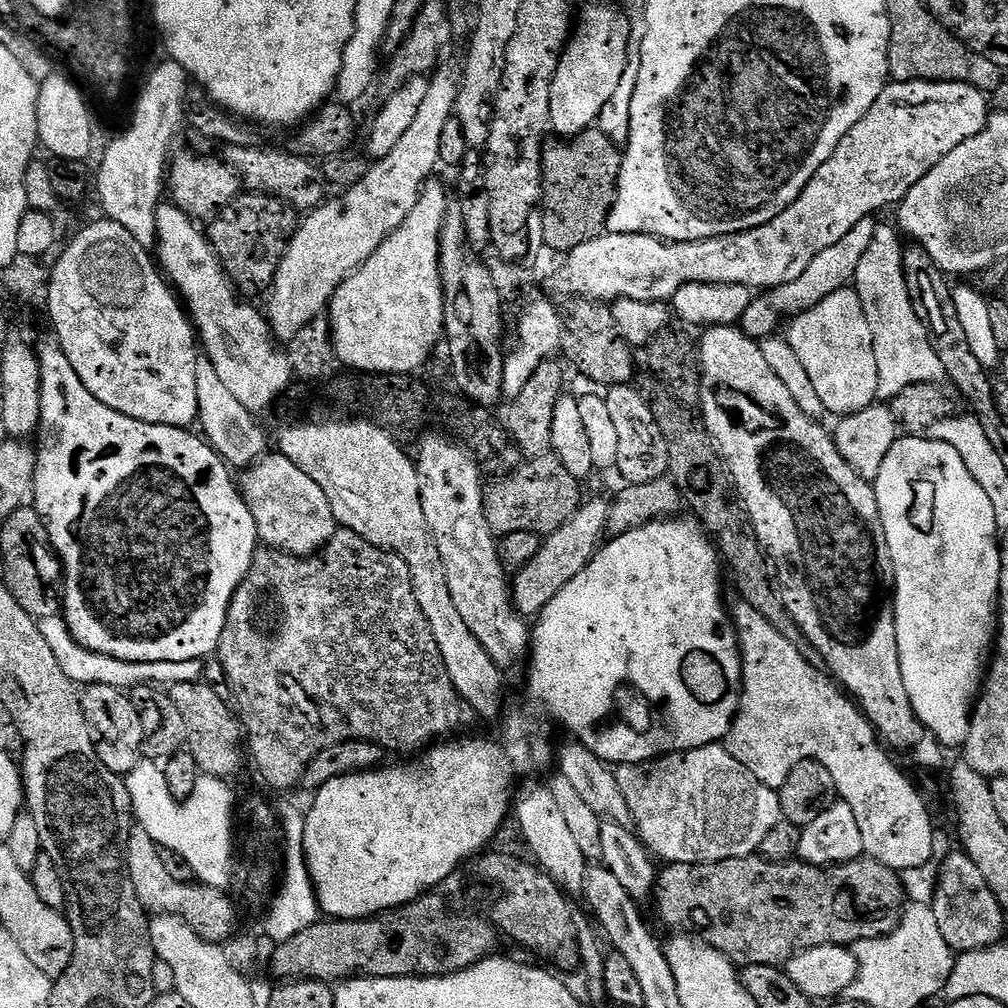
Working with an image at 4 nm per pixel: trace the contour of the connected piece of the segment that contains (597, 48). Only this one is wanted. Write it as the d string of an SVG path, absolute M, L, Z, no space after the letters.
M592 4L584 13L579 13L578 19L575 21L574 27L570 33L570 39L564 46L564 51L560 53L560 61L556 67L556 73L552 79L550 86L550 128L554 133L557 132L557 137L571 138L577 136L579 132L586 132L589 128L597 123L596 119L604 112L604 107L611 102L615 96L620 92L620 83L622 82L622 74L629 71L630 64L628 64L628 20L616 8L611 8L608 4Z

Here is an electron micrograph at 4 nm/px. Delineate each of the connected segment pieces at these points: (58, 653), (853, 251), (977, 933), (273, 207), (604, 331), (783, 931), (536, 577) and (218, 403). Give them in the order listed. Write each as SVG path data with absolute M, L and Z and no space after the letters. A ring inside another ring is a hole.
M63 615L54 618L42 618L39 620L42 638L54 650L54 658L66 670L66 678L70 678L77 686L101 684L121 690L131 690L141 686L171 686L173 684L195 684L205 675L206 664L204 660L187 660L186 662L130 662L110 658L106 654L98 654L86 650L77 643L68 630Z
M872 218L858 222L858 226L854 226L854 230L850 230L850 234L838 238L838 242L834 242L834 246L818 253L814 262L810 262L810 266L806 266L806 270L802 270L802 274L798 278L794 278L794 282L786 282L782 286L769 289L766 293L753 297L741 320L741 331L751 339L767 339L778 330L776 328L782 314L796 315L797 312L803 312L818 302L822 302L822 298L834 294L839 288L849 287L855 278L855 270L858 262L861 261L862 254L869 249L877 225L877 221Z
M962 850L949 851L947 858L940 864L931 905L938 930L955 953L993 948L1005 939L1006 913L998 898L994 898L986 878L982 878L982 870L978 870L978 866L974 866L974 862Z
M240 194L207 225L206 235L224 267L224 275L232 281L237 293L248 297L256 296L259 292L267 293L271 289L272 279L276 276L297 227L296 209L278 198Z
M583 298L562 316L563 332L560 335L560 352L582 375L596 384L632 384L637 375L632 345L627 344L614 326L614 314L607 303Z
M759 855L739 856L713 864L668 864L659 869L654 889L656 912L676 934L702 934L704 943L737 966L787 965L792 957L818 946L851 946L863 940L889 936L906 907L901 877L871 858L819 868L793 858L775 864Z
M607 499L592 500L589 504L588 501L581 503L578 511L565 524L558 526L558 530L554 530L549 536L543 537L538 554L530 558L530 562L522 571L515 573L510 584L512 603L521 616L525 618L539 616L540 611L550 602L550 598L554 598L554 594L558 594L558 590L562 590L566 582L582 574L584 567L596 555L602 542L600 538L603 535L605 537L608 526L608 506Z
M207 356L197 359L195 368L195 381L197 383L197 397L199 414L197 421L202 426L201 433L205 441L215 449L216 453L223 458L229 467L243 470L252 467L257 460L267 453L266 436L263 430L256 424L255 415L237 399L226 386L221 384L218 372L213 368Z

